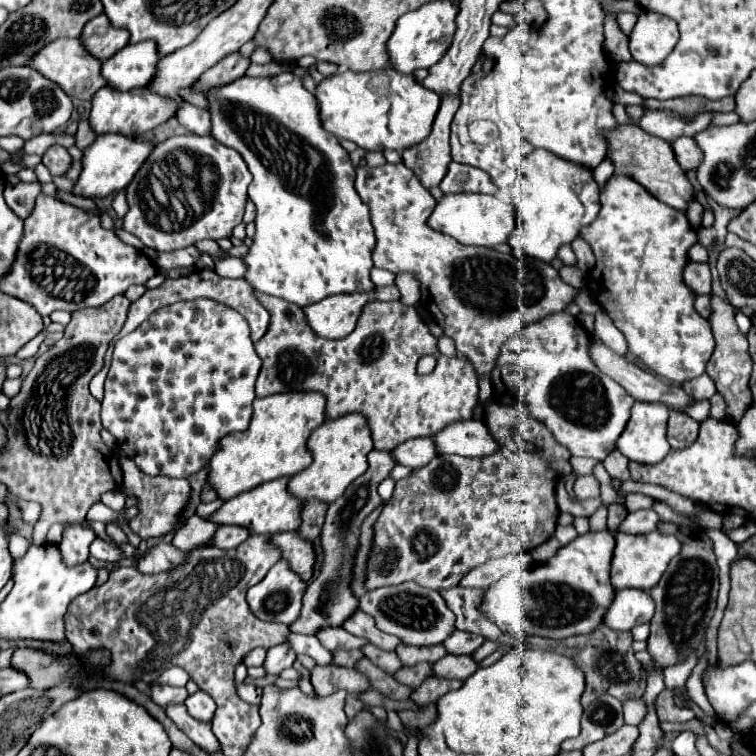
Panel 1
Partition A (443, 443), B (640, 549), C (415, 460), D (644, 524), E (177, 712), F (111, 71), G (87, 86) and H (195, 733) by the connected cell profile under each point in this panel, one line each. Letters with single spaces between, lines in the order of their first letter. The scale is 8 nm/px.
A
B
C
D
E H
F
G

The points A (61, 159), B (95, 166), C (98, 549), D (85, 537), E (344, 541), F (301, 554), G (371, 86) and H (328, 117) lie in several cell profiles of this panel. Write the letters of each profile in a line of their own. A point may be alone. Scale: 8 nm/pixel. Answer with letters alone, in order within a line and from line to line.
A
B
C
D
E
F
G H

